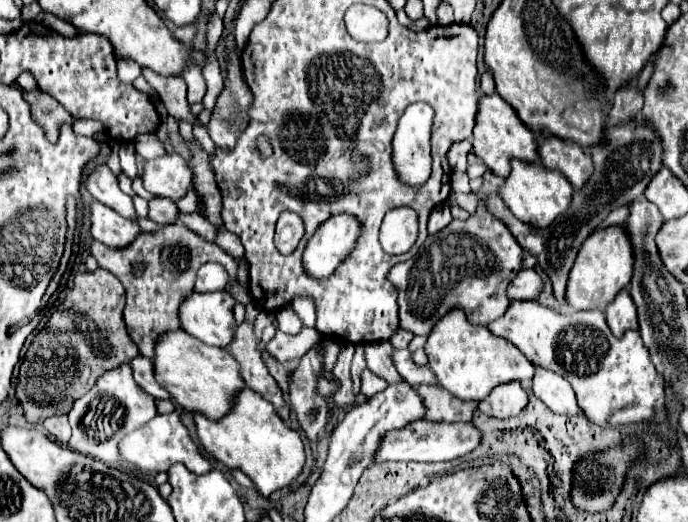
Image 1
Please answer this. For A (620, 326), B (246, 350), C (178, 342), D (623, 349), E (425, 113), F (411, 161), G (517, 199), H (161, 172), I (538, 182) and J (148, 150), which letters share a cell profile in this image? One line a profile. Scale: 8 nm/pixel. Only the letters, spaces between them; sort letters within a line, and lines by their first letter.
A
B
C
D
E F
G I
H
J

